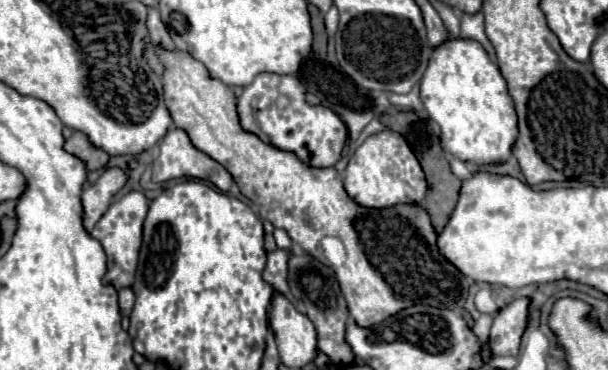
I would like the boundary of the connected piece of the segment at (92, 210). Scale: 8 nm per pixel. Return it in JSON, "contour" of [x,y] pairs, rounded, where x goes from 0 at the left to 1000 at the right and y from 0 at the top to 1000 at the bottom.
{"contour":[[[176,449],[153,503],[140,503],[137,530],[133,530],[137,568],[140,568],[137,605],[146,627],[163,600],[163,589],[176,573],[186,530],[206,503],[206,492],[209,492],[206,459],[192,449]]]}

